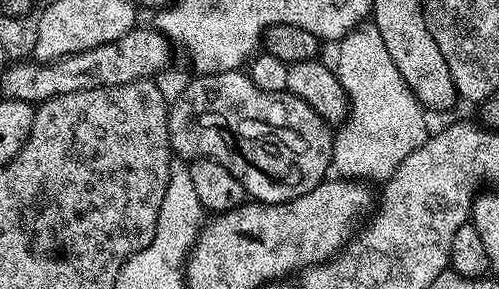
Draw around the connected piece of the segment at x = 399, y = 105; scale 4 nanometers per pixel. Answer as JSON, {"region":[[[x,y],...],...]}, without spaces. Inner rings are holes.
{"region":[[[360,23],[357,28],[350,29],[343,36],[343,40],[338,42],[337,49],[339,58],[333,61],[333,68],[339,77],[341,87],[345,87],[347,92],[349,112],[347,120],[334,134],[335,145],[331,149],[334,172],[339,172],[336,174],[343,179],[371,179],[367,177],[386,179],[402,161],[413,155],[413,151],[417,151],[417,147],[427,142],[428,114],[413,95],[413,91],[409,91],[405,79],[401,79],[401,71],[397,71],[397,63],[393,63],[393,55],[389,55],[385,42],[381,39],[381,31],[377,31],[373,23]]]}

